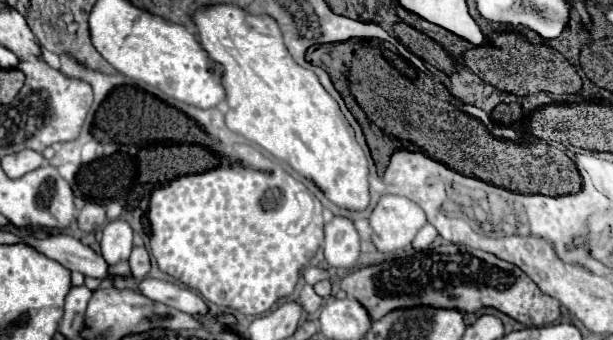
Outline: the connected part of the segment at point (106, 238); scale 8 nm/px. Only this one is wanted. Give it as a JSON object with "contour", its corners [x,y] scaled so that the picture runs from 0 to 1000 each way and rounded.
{"contour":[[[191,644],[178,650],[168,668],[165,750],[175,768],[175,779],[191,779],[197,768],[207,768],[214,726],[217,726],[217,674],[210,668],[210,656]]]}

